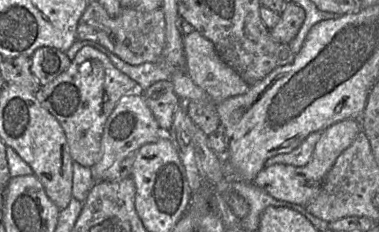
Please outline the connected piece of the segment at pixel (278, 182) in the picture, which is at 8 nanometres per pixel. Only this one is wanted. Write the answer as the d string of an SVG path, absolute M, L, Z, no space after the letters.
M355 119L338 121L321 132L310 161L302 167L287 164L275 164L263 168L252 183L277 200L306 206L319 193L326 174L334 165L337 157L353 142L361 131L360 123Z

